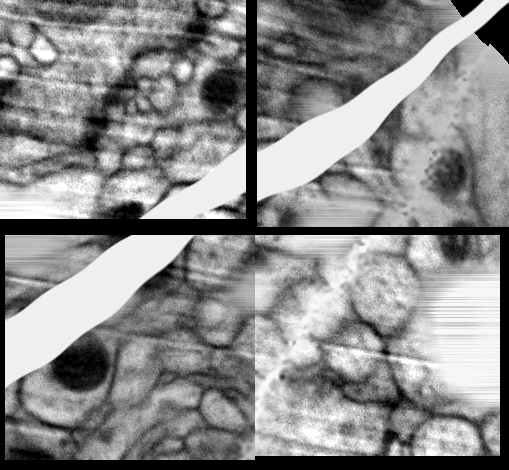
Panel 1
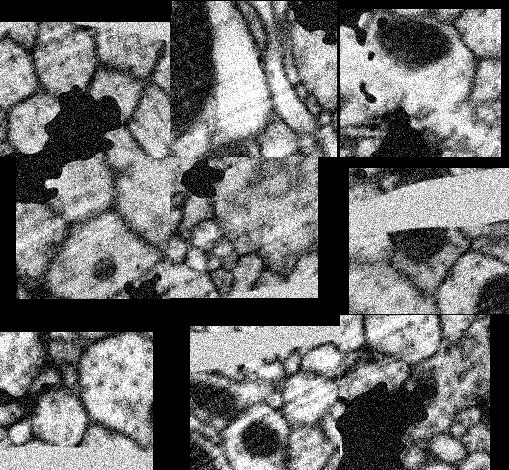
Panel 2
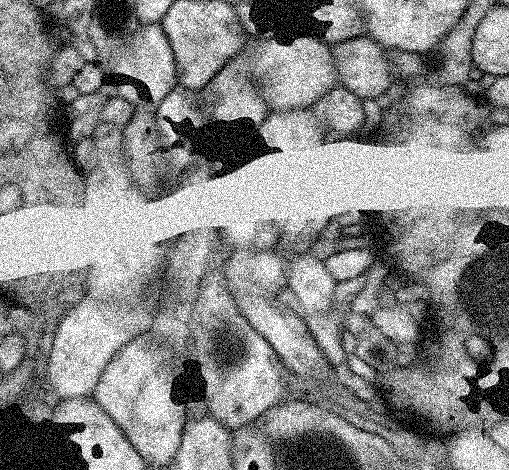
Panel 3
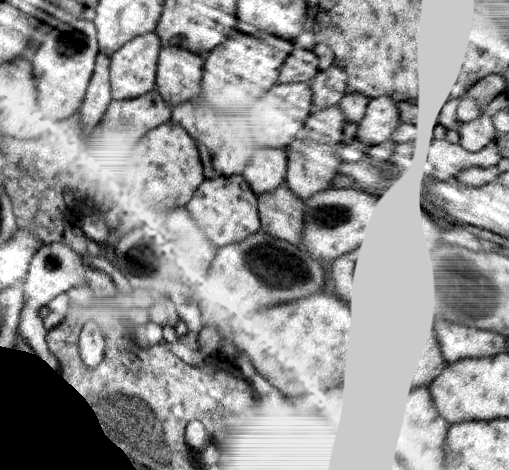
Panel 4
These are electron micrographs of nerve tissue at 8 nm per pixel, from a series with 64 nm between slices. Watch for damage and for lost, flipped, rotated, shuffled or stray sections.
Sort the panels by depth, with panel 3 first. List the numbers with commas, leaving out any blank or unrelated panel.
3, 1, 4, 2

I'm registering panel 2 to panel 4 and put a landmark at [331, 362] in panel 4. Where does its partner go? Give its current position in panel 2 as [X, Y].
[158, 210]

